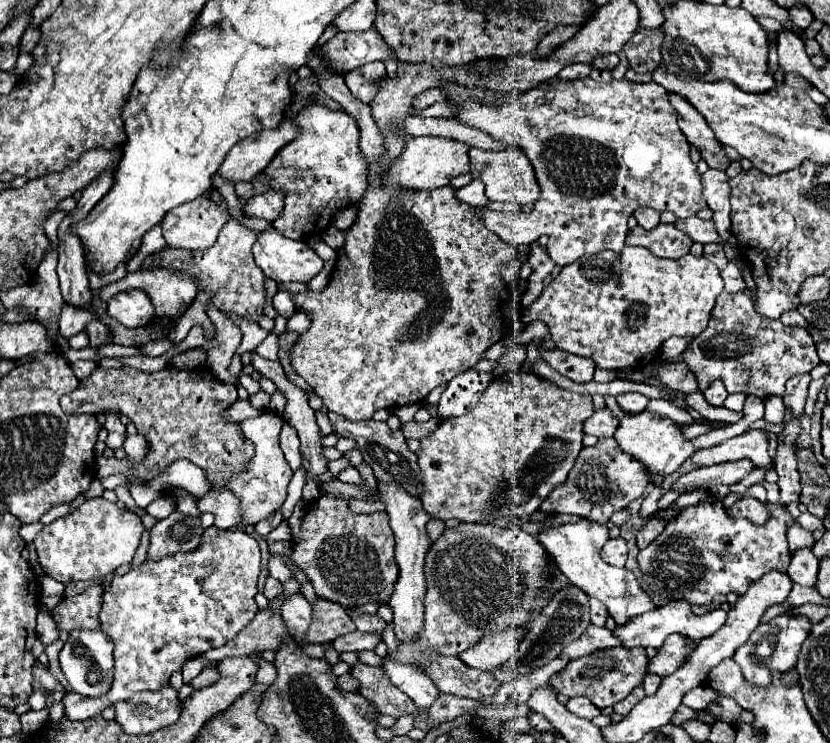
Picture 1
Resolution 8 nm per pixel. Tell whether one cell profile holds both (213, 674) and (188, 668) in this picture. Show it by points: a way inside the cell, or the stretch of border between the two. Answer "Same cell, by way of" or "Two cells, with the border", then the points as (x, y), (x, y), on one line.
Two cells, with the border (190, 684), (211, 663)

